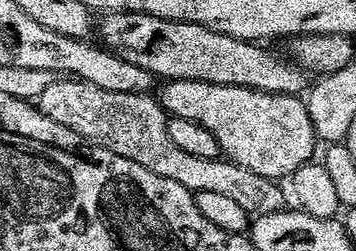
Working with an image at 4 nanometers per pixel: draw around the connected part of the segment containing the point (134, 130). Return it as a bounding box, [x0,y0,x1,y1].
[38,78,286,217]

